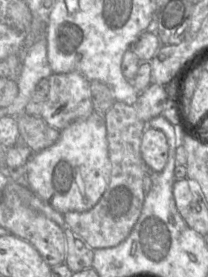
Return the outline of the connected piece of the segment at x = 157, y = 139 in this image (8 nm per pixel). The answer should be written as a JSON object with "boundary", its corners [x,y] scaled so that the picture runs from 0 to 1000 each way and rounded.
{"boundary":[[[726,458],[692,469],[673,549],[726,625],[764,625],[784,614],[803,588],[808,542],[803,502],[779,473]]]}

